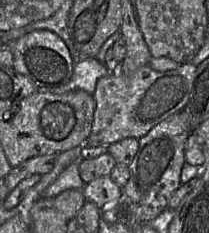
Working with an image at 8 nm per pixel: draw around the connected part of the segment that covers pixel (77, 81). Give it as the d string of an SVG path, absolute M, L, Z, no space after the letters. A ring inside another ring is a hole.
M120 30L111 35L101 46L96 58L86 58L75 62L72 77L65 86L58 89L38 89L38 91L68 92L72 90L84 90L93 95L98 80L109 73L105 64L102 64L100 61L103 60L106 52L112 48L121 36Z

